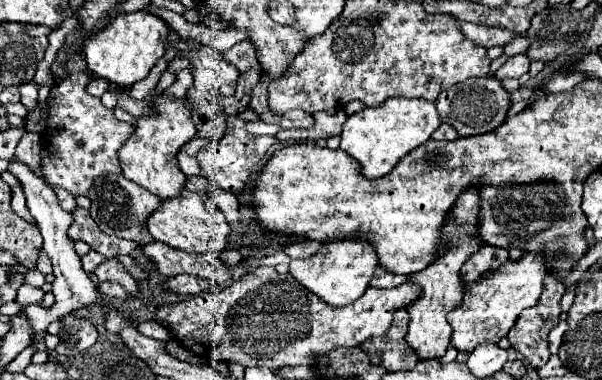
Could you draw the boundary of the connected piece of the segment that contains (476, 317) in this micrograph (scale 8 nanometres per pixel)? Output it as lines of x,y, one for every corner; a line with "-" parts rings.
527,253
519,261
507,261
497,271
485,273
481,281
477,281
469,293
465,293
465,301
461,307
447,313
449,325
453,327
453,347
457,351
473,351
481,343
499,343
509,329
515,325
519,313
537,303
543,291
545,275
551,275
545,267
543,253

